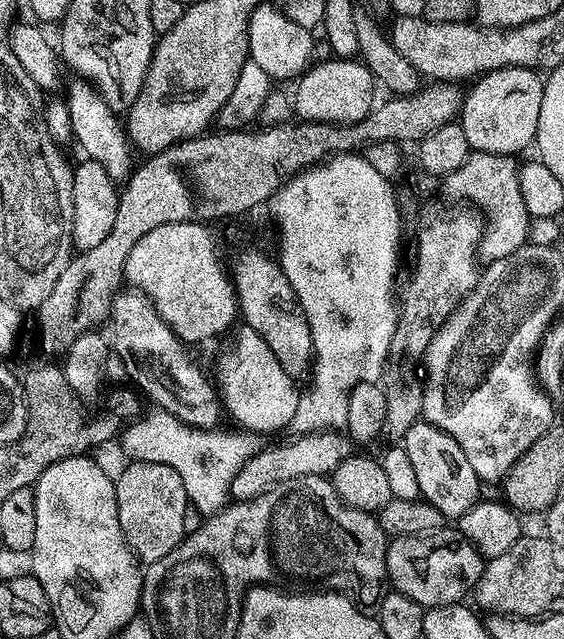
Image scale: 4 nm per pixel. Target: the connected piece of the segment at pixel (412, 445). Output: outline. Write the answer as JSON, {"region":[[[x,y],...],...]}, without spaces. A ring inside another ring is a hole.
{"region":[[[420,420],[406,431],[401,446],[409,456],[413,470],[417,473],[417,484],[422,499],[441,511],[444,519],[458,520],[477,504],[479,497],[479,475],[473,470],[469,458],[461,446],[449,434],[427,421]]]}

